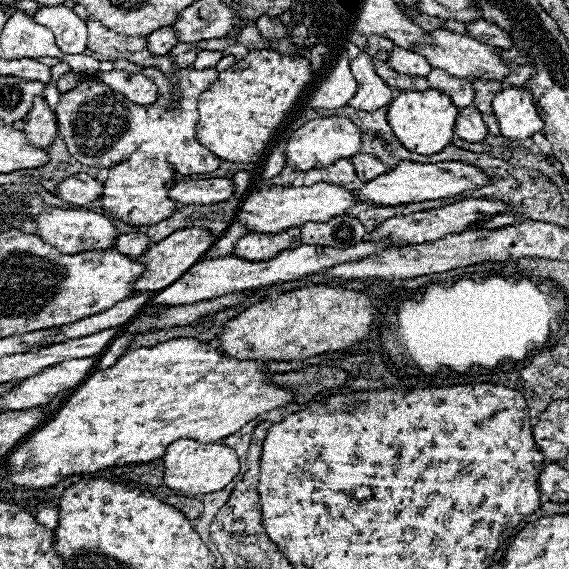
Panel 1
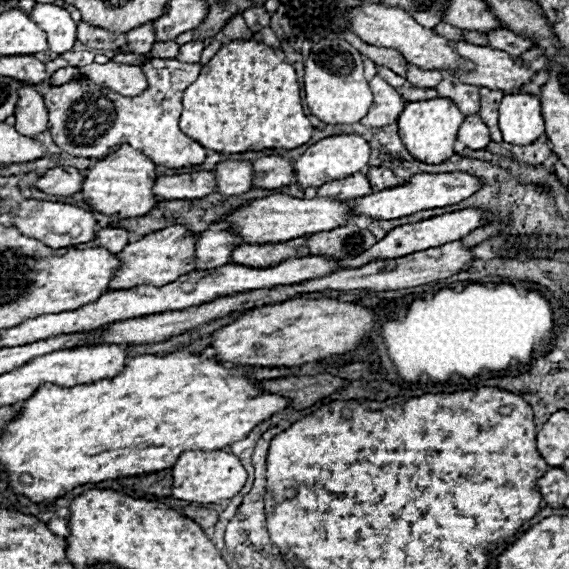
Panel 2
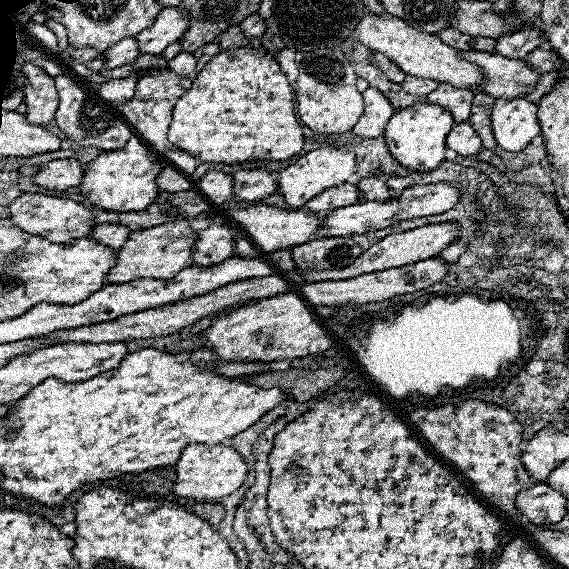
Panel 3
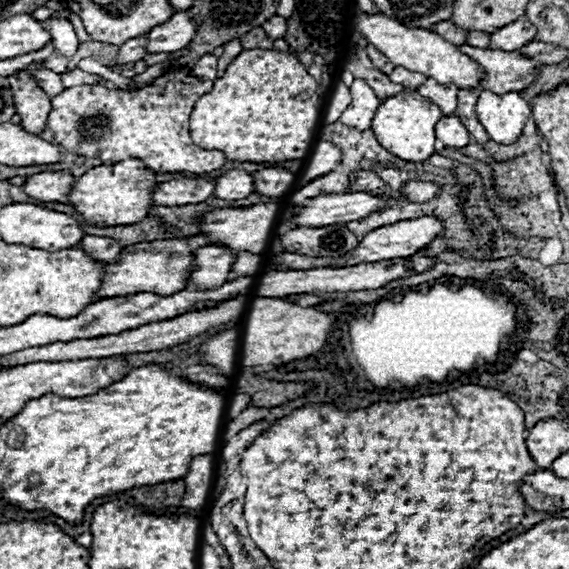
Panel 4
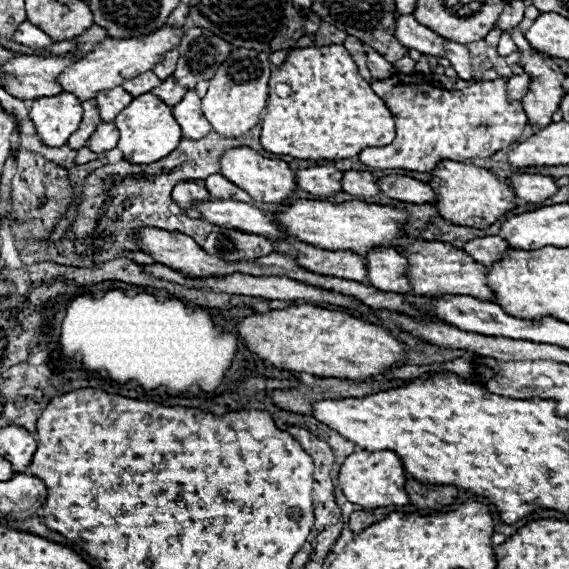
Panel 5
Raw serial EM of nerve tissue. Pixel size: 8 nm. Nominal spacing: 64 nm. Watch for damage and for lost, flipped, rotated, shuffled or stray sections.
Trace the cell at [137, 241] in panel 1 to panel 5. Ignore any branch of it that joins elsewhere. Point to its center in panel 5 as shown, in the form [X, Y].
[483, 250]

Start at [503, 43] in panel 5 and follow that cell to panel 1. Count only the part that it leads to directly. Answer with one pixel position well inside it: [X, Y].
[70, 32]

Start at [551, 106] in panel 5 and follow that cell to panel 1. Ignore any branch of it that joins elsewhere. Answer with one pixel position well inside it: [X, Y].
[40, 131]

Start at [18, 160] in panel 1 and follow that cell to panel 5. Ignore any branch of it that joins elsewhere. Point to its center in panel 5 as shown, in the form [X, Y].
[561, 144]

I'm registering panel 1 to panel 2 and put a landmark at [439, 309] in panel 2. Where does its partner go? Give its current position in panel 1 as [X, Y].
[431, 303]

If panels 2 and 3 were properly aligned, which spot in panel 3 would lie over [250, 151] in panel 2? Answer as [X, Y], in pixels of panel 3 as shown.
[241, 160]

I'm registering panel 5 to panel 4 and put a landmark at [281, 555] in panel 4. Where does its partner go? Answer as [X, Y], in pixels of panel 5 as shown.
[275, 558]

